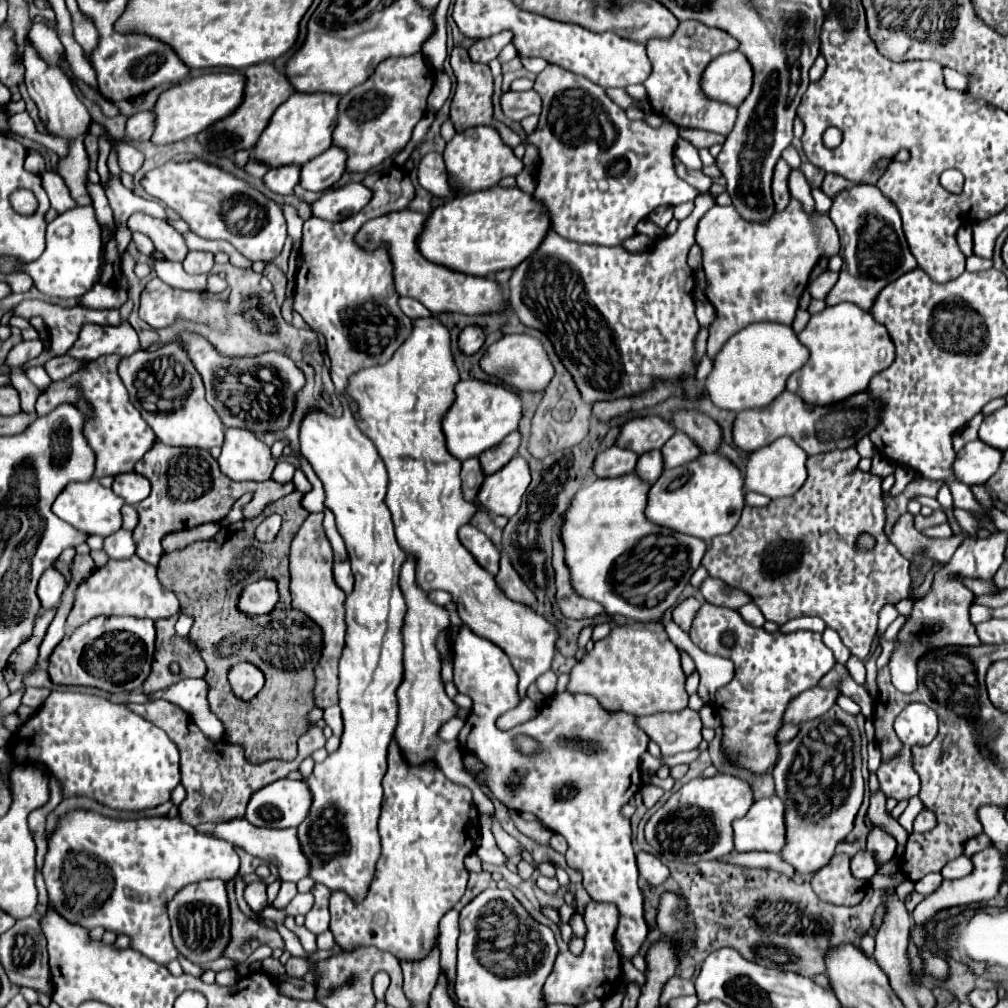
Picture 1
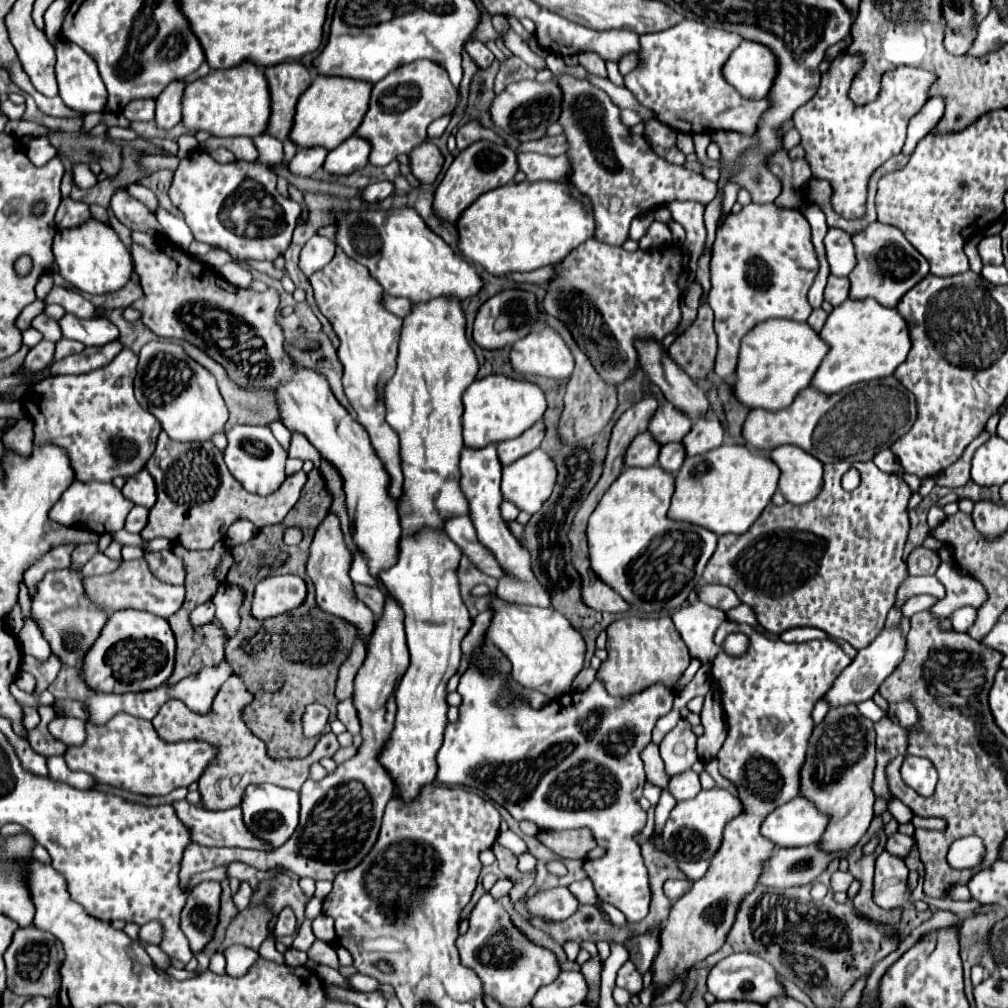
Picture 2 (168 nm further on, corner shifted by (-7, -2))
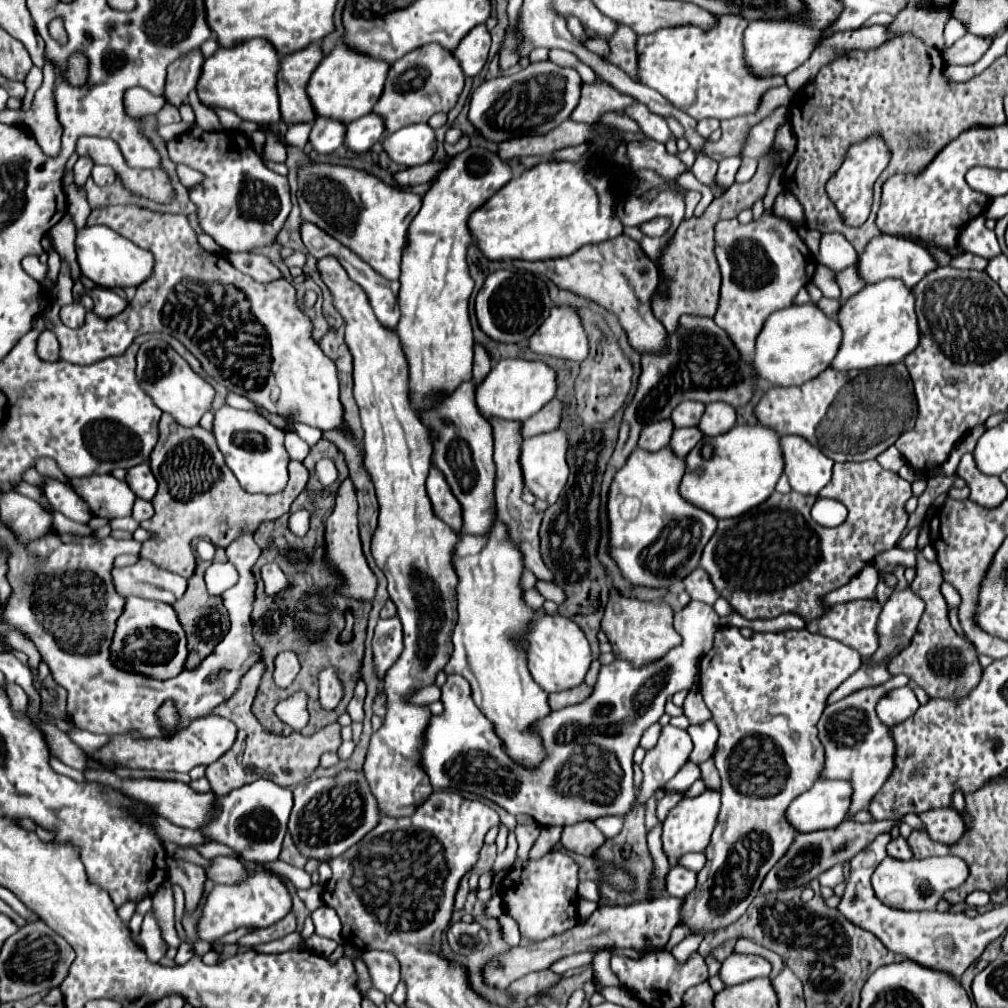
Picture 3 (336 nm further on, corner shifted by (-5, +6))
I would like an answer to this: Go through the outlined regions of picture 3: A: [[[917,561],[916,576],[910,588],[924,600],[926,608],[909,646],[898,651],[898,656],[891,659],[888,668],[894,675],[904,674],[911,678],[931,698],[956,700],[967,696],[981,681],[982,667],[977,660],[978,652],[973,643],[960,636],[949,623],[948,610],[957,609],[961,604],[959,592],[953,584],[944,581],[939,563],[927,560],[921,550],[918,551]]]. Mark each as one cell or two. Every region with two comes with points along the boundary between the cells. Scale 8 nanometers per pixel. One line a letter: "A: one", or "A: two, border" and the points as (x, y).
A: two, border (944, 581), (939, 588), (948, 609)

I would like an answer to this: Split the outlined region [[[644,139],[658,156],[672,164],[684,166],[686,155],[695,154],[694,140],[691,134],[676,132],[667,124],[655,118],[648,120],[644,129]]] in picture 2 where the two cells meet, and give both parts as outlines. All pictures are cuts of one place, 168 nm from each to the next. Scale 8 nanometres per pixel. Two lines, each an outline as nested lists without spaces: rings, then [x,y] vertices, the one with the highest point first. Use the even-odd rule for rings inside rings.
[[[655,118],[646,122],[644,130],[644,139],[647,139],[658,156],[672,164],[684,166],[686,155],[676,147],[676,130]]]
[[[678,132],[676,134],[676,147],[683,151],[685,155],[695,154],[694,140],[691,134]]]

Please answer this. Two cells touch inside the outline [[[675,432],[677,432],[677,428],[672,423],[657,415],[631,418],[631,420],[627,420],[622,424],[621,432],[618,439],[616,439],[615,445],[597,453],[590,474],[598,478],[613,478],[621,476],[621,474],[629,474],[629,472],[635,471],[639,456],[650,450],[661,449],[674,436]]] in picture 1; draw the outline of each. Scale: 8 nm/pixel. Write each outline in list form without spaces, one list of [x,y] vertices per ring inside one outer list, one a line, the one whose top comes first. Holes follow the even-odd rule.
[[[637,416],[622,424],[615,446],[627,447],[641,456],[650,450],[661,449],[675,432],[677,428],[660,416]]]
[[[611,446],[597,453],[590,474],[598,478],[613,478],[635,471],[639,456],[627,447]]]

